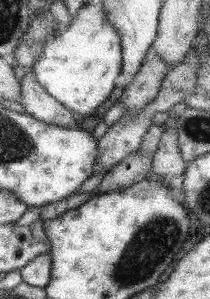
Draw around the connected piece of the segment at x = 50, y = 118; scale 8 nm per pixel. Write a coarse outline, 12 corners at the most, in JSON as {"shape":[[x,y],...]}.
{"shape":[[28,73],[20,81],[26,114],[48,125],[74,128],[72,111]]}

